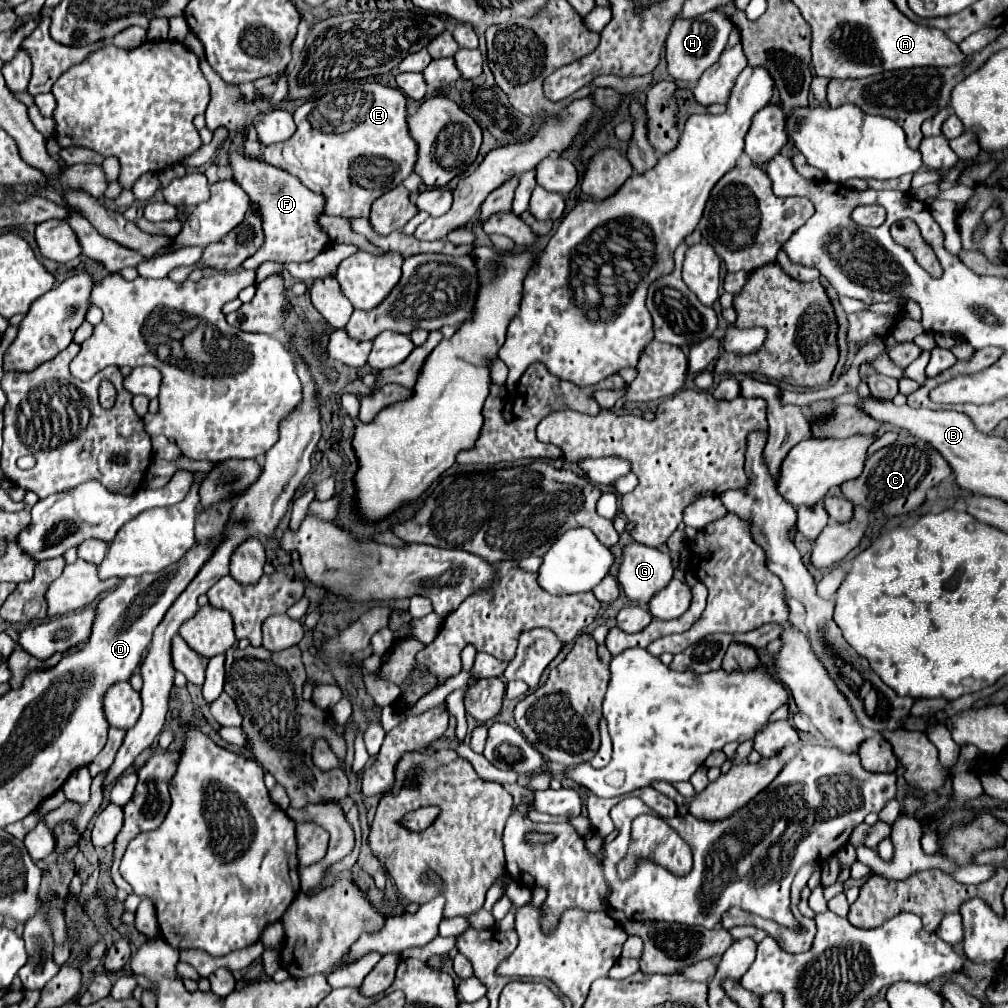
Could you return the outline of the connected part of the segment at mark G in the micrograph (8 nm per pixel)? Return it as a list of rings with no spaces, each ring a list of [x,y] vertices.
[[[630,544],[624,548],[618,582],[628,600],[646,606],[654,594],[664,590],[674,578],[674,566],[668,554],[644,544]]]

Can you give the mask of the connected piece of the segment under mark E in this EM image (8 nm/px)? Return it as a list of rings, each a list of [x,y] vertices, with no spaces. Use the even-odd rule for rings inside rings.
[[[354,84],[344,90],[330,92],[318,100],[302,104],[294,112],[298,130],[294,136],[280,144],[264,148],[266,164],[282,168],[296,176],[308,190],[324,196],[324,214],[328,216],[362,216],[368,218],[372,202],[388,190],[402,184],[410,172],[414,172],[418,160],[418,144],[410,136],[406,124],[406,96],[390,86],[382,84]]]

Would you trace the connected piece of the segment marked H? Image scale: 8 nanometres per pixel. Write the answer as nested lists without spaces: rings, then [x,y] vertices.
[[[710,10],[706,14],[700,14],[696,18],[684,20],[678,18],[672,24],[672,30],[668,34],[668,44],[666,44],[666,60],[668,60],[668,74],[674,80],[686,80],[686,82],[696,82],[706,68],[710,68],[722,54],[728,36],[732,32],[732,22],[724,18],[720,12]]]

